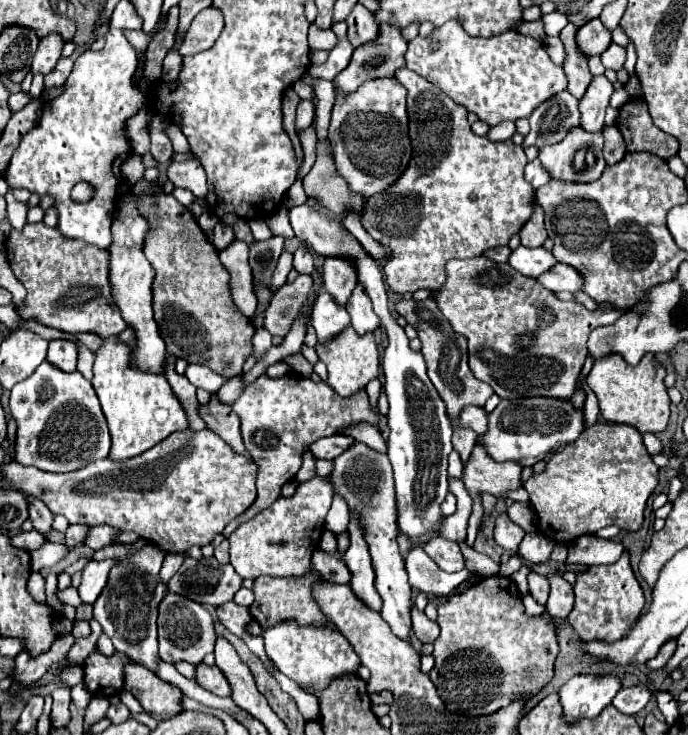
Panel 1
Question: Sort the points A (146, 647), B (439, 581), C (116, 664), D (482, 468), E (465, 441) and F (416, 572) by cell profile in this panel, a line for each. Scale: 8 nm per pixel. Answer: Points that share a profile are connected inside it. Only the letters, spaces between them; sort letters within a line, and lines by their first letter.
A
B F
C
D
E

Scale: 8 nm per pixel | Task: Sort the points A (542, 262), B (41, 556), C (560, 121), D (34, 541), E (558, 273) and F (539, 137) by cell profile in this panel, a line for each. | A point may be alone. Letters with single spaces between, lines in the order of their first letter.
A
B
C F
D
E

